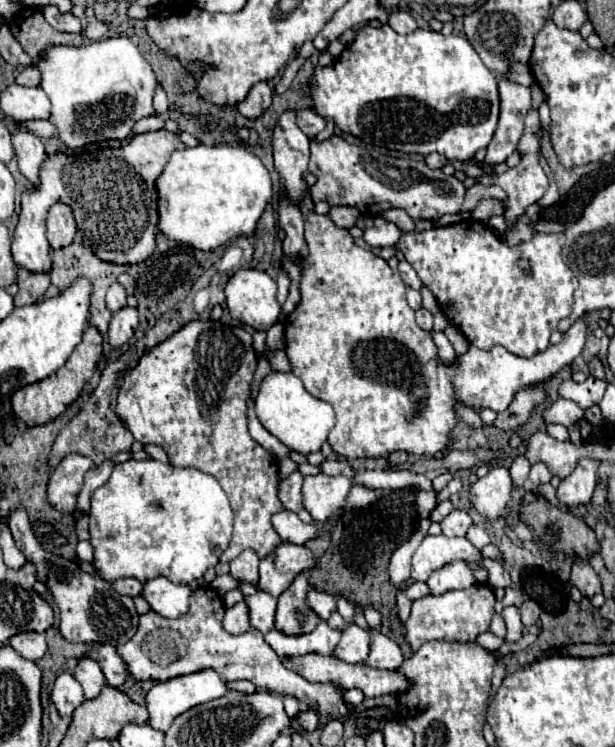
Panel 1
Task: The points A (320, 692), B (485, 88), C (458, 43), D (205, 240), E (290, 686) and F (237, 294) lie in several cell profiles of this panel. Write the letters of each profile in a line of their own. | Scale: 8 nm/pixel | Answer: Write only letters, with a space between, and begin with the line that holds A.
A E
B C
D
F

